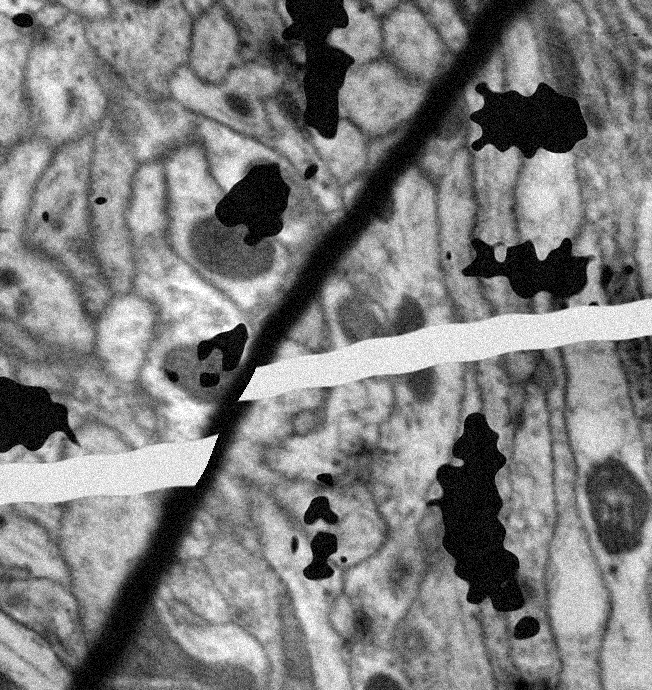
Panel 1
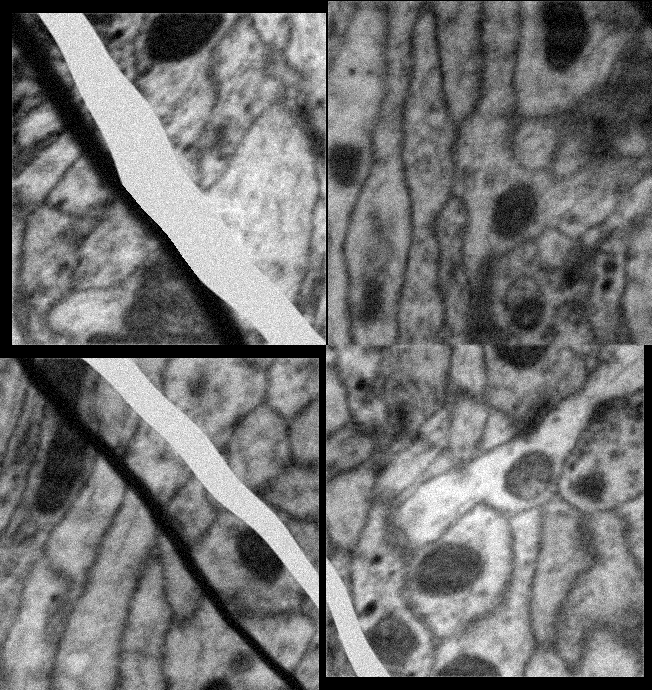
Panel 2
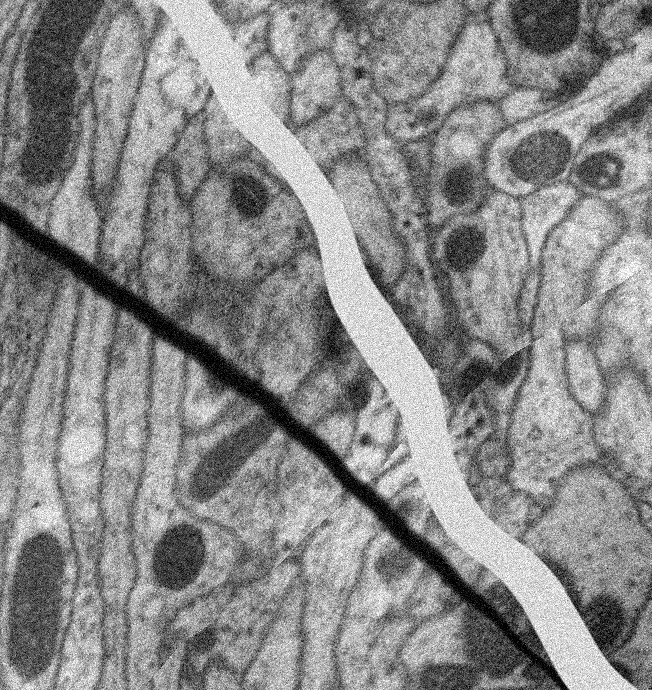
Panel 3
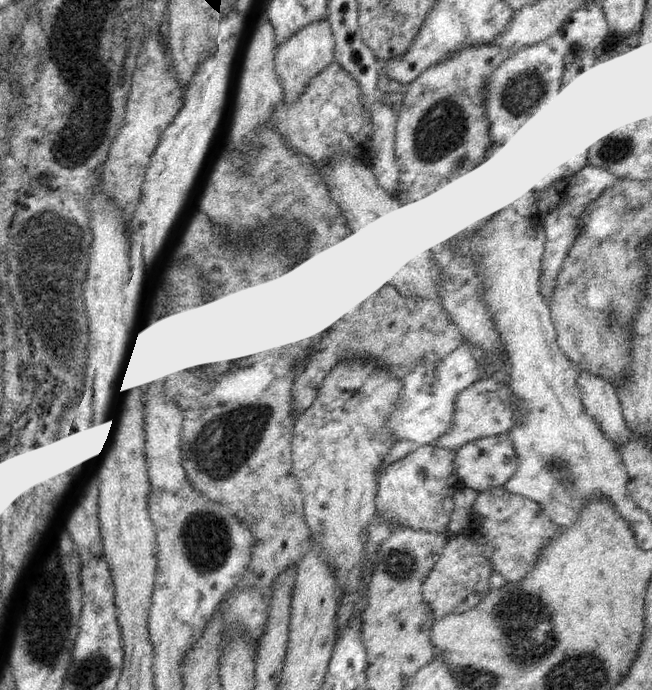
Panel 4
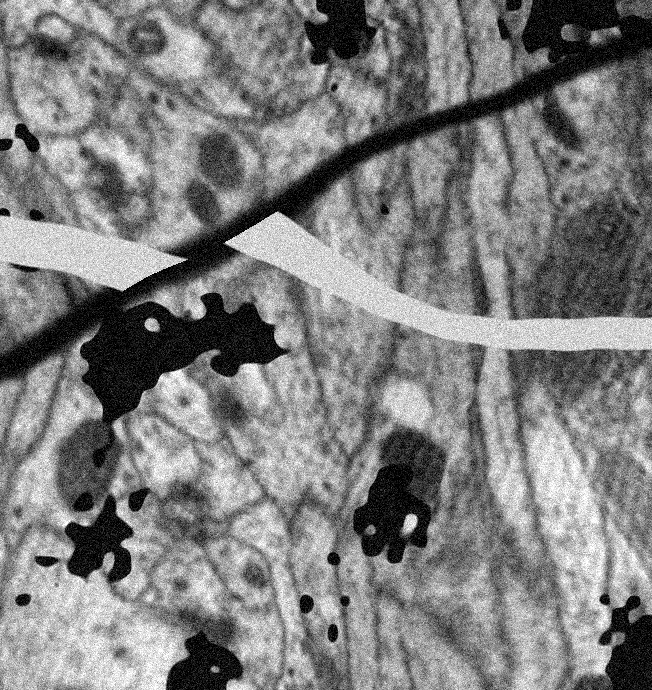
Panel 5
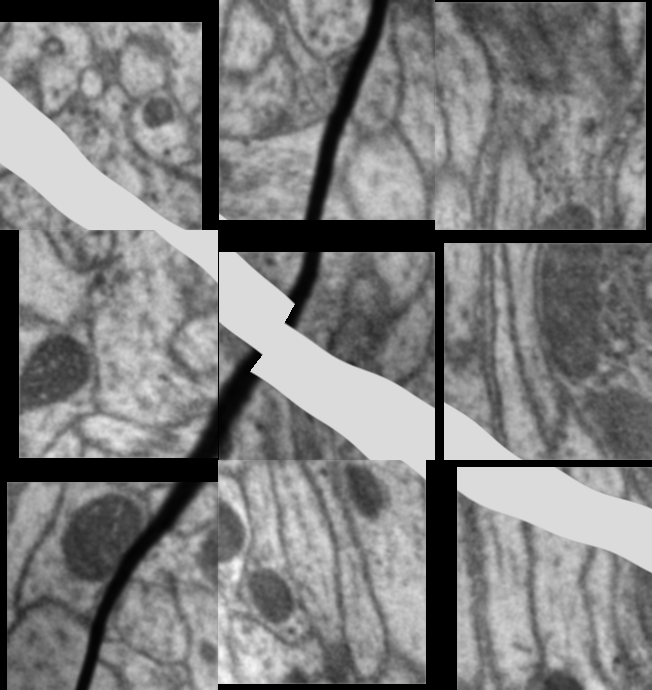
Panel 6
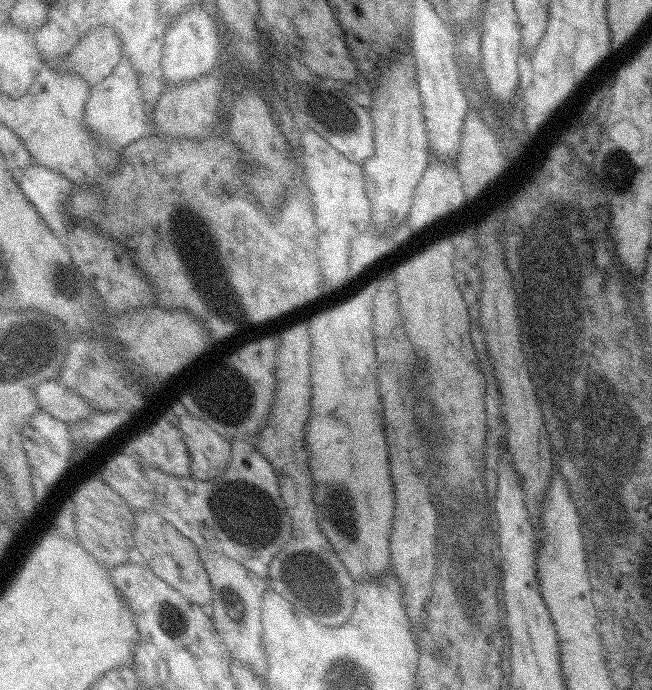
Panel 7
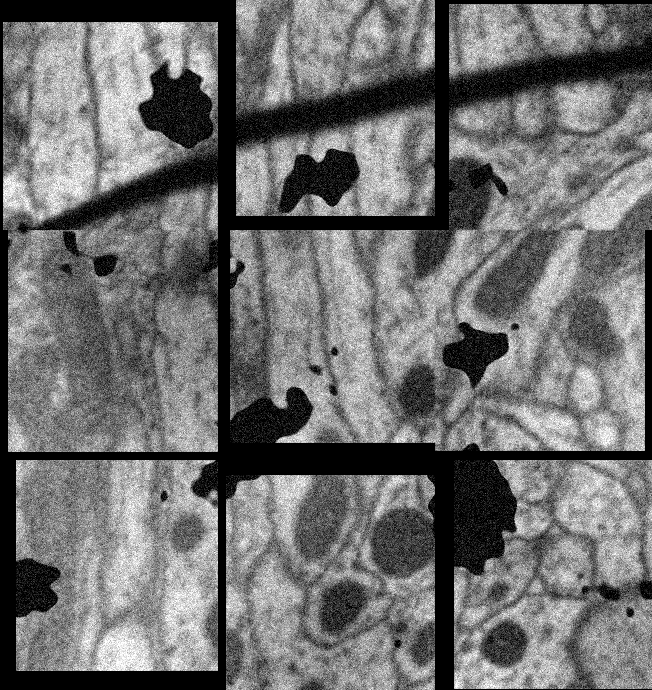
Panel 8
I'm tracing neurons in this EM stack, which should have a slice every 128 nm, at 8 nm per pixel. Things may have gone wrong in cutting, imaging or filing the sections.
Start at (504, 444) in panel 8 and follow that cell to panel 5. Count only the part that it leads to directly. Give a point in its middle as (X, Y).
(165, 459)

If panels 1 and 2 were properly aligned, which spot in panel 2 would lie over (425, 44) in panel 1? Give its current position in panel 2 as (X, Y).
(243, 424)

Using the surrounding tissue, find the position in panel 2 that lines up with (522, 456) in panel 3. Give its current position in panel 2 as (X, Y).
(204, 118)

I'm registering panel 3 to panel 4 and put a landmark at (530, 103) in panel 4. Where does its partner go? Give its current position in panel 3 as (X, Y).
(546, 169)

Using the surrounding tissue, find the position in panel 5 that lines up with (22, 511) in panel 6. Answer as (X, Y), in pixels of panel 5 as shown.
(12, 434)

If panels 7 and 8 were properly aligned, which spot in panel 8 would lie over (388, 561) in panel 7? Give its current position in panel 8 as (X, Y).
(274, 577)

